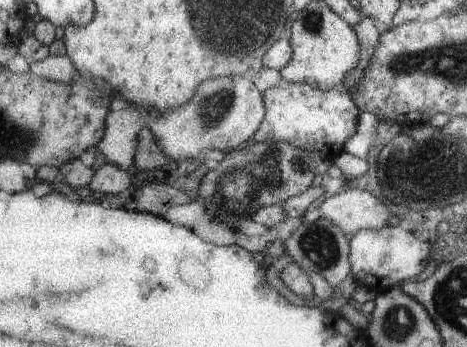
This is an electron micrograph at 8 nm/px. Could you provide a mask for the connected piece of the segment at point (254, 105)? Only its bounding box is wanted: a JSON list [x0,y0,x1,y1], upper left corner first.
[145,75,266,160]

